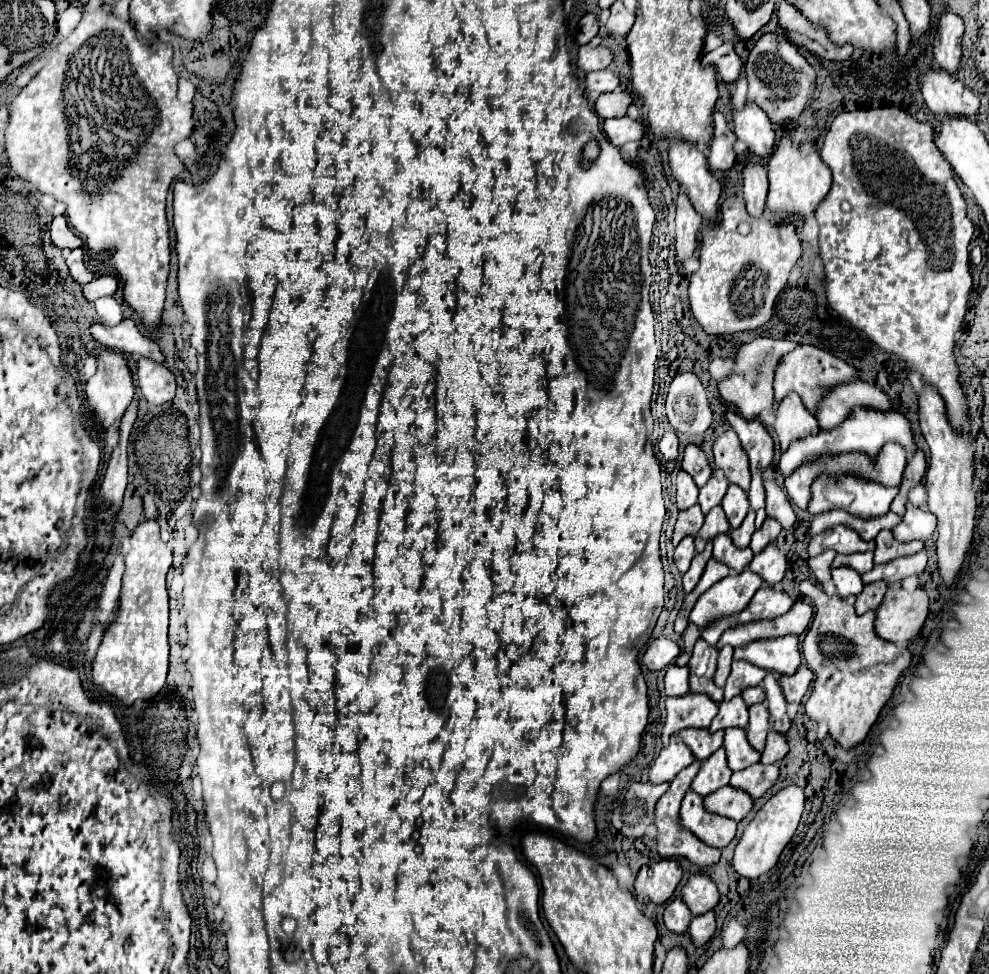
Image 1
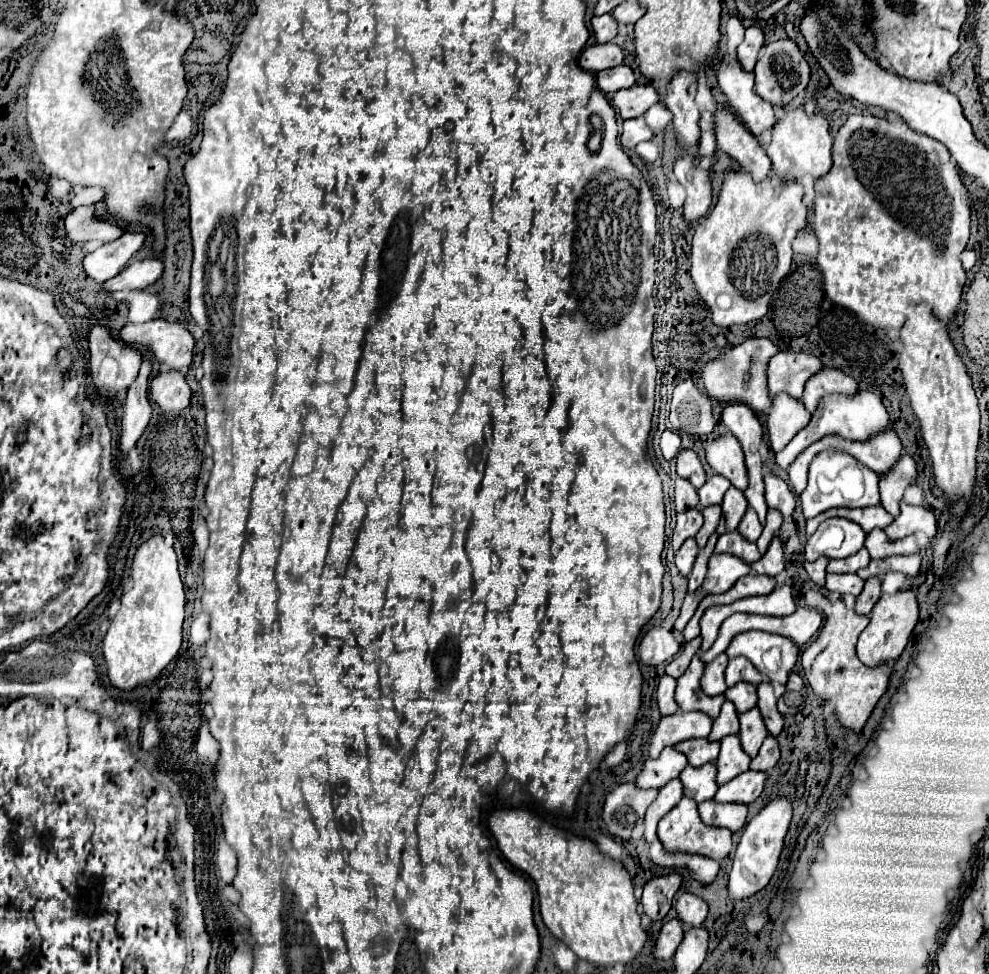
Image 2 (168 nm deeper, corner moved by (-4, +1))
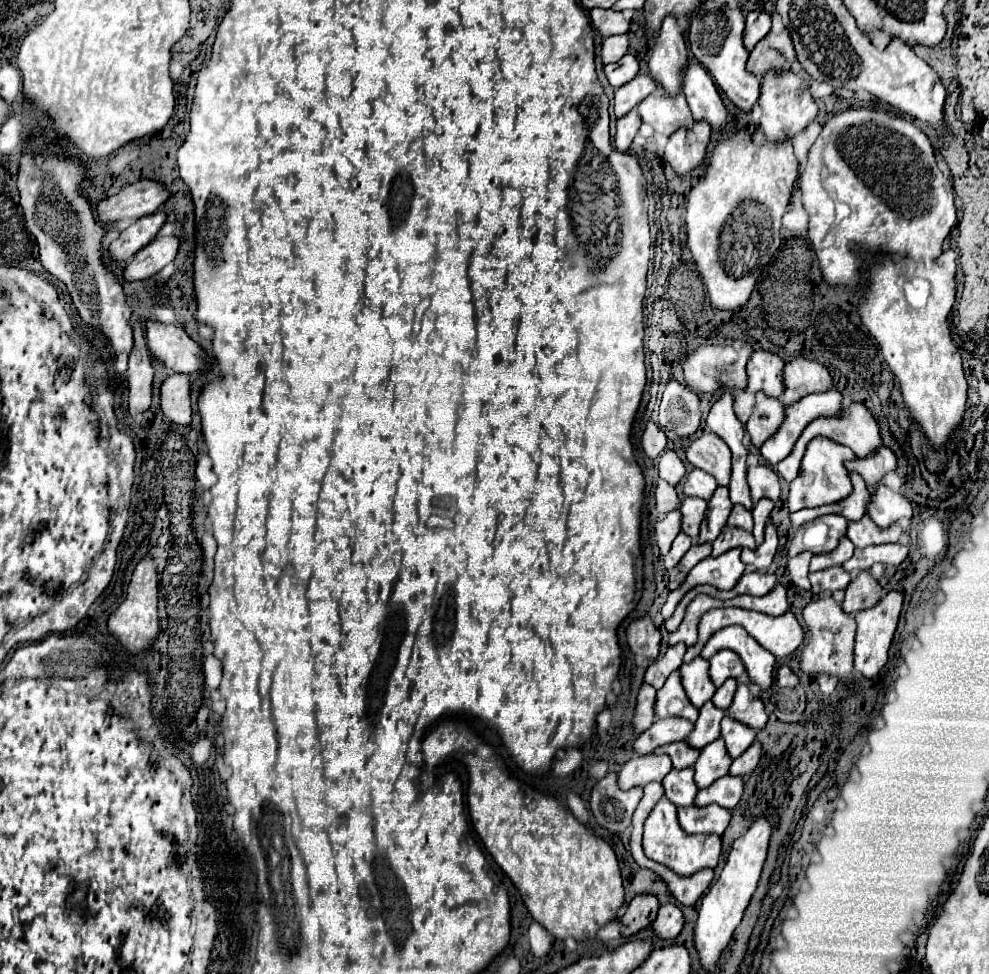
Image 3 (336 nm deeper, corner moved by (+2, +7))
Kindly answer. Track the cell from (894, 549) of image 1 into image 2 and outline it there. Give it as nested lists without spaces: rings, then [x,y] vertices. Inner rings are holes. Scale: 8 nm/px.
[[[874,529],[866,535],[864,547],[870,553],[870,559],[884,559],[888,555],[908,555],[908,553],[918,553],[916,537],[900,539],[900,541],[890,541],[882,529]]]

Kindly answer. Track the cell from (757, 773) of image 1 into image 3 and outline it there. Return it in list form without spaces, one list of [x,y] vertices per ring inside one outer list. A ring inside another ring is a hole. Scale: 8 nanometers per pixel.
[[[724,775],[718,781],[714,781],[710,787],[700,789],[696,795],[694,805],[722,805],[726,809],[732,809],[744,793],[744,779],[734,775]]]

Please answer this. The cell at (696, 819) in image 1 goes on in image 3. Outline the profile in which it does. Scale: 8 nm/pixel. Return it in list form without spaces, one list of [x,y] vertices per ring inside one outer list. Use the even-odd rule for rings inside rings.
[[[660,799],[644,823],[644,853],[646,857],[668,865],[680,875],[692,875],[704,867],[716,867],[720,857],[720,835],[690,835],[678,825],[676,807],[672,801]]]

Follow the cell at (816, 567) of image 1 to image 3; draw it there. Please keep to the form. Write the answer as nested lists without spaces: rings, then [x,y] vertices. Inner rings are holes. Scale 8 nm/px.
[[[800,553],[798,557],[792,557],[788,561],[788,569],[792,575],[792,583],[798,585],[800,589],[810,589],[810,581],[808,581],[808,565],[814,553]]]

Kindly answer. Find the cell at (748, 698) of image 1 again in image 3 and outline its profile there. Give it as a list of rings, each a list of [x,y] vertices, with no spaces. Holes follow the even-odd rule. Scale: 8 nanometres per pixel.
[[[726,679],[722,687],[716,689],[714,697],[712,697],[712,703],[718,707],[718,709],[728,709],[730,707],[730,701],[734,699],[734,689],[738,687],[738,681],[736,679]]]

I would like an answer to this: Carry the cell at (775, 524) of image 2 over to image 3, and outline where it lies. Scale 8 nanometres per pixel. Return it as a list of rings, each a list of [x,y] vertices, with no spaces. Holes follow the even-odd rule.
[[[762,499],[762,501],[756,503],[756,507],[752,511],[752,515],[754,515],[754,531],[752,531],[752,535],[756,539],[756,545],[762,545],[762,541],[764,541],[764,525],[766,525],[766,519],[770,517],[772,509],[774,509],[774,503],[770,499]]]

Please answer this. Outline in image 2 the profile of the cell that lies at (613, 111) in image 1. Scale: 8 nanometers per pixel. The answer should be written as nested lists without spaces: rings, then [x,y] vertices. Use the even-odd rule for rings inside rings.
[[[650,83],[632,85],[630,89],[618,91],[614,95],[614,105],[618,107],[622,119],[636,119],[636,117],[644,115],[656,103],[658,103],[658,93]]]

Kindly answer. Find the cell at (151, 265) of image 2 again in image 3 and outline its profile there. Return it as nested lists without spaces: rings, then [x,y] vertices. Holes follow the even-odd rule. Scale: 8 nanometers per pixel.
[[[170,235],[170,237],[160,237],[156,241],[152,241],[150,245],[142,247],[132,261],[126,263],[124,267],[124,281],[142,281],[148,279],[152,275],[156,275],[158,271],[162,271],[170,261],[174,261],[176,251],[178,251],[178,237]]]

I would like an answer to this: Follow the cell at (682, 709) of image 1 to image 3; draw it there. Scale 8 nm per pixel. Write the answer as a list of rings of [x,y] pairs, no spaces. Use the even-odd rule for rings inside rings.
[[[682,717],[674,719],[658,719],[652,723],[650,729],[646,729],[646,733],[638,735],[634,749],[640,755],[652,753],[656,747],[666,745],[666,743],[674,743],[674,741],[684,741],[690,735],[690,729],[694,723],[692,721],[682,721]]]

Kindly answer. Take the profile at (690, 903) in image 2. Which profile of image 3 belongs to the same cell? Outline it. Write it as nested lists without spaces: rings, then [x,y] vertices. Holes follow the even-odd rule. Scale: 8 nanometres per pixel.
[[[666,903],[660,907],[656,921],[652,923],[652,929],[658,939],[674,939],[684,927],[684,913],[674,903]]]

